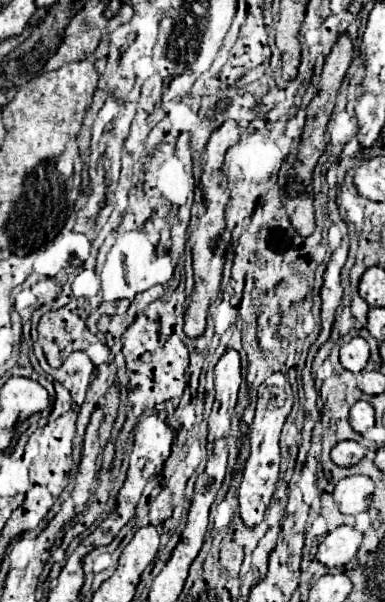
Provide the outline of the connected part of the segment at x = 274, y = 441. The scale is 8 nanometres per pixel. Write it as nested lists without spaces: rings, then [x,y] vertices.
[[[274,372],[272,376],[266,378],[262,388],[258,388],[258,404],[256,404],[256,416],[250,426],[250,456],[244,466],[242,482],[238,488],[238,502],[240,502],[240,516],[248,528],[254,528],[262,522],[264,512],[272,500],[274,486],[278,482],[278,464],[280,464],[280,448],[278,448],[278,438],[280,430],[286,422],[286,416],[290,414],[294,402],[292,386],[284,378],[282,372]]]

